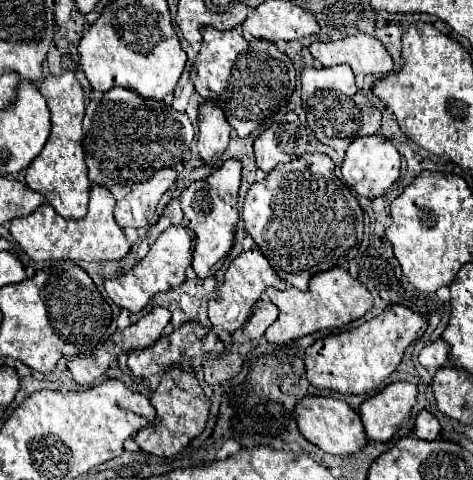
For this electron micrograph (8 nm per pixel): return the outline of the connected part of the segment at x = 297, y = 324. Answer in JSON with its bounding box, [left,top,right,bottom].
[264,268,372,342]

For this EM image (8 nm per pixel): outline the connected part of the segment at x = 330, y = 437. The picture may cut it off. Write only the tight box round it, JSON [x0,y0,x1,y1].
[296,396,366,454]

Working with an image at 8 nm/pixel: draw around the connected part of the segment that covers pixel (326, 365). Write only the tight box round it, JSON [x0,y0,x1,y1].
[304,304,422,394]

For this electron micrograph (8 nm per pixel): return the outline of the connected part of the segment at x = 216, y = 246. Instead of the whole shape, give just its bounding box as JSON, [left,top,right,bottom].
[180,160,242,278]

